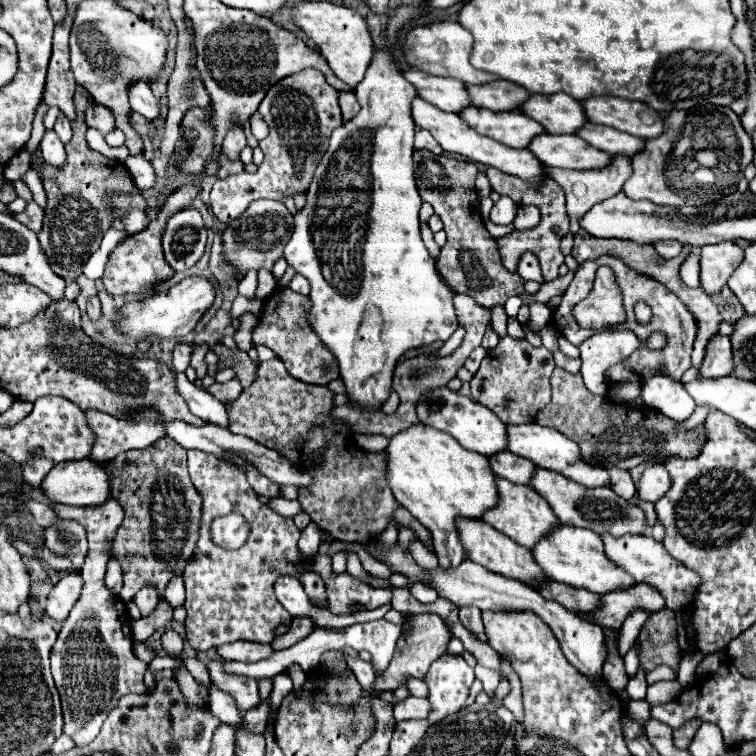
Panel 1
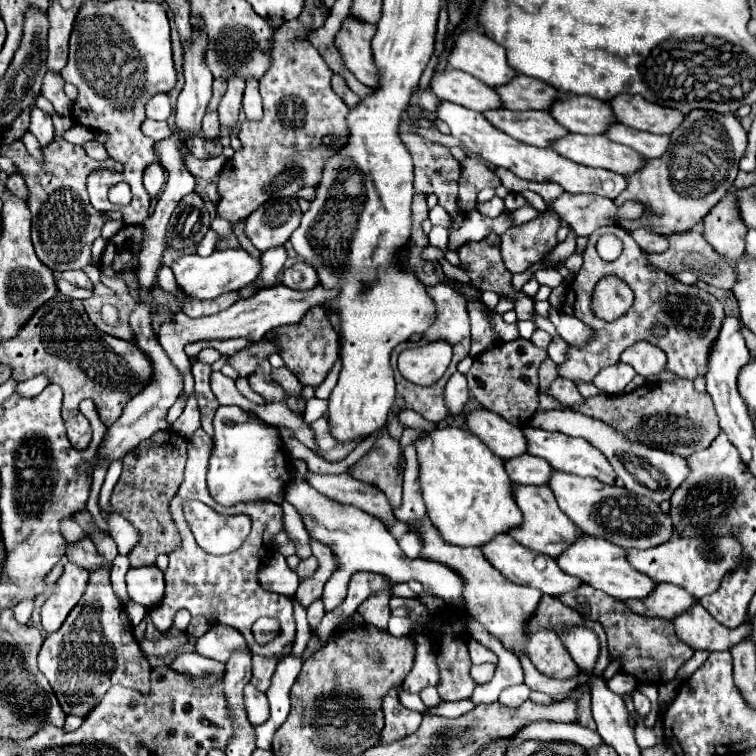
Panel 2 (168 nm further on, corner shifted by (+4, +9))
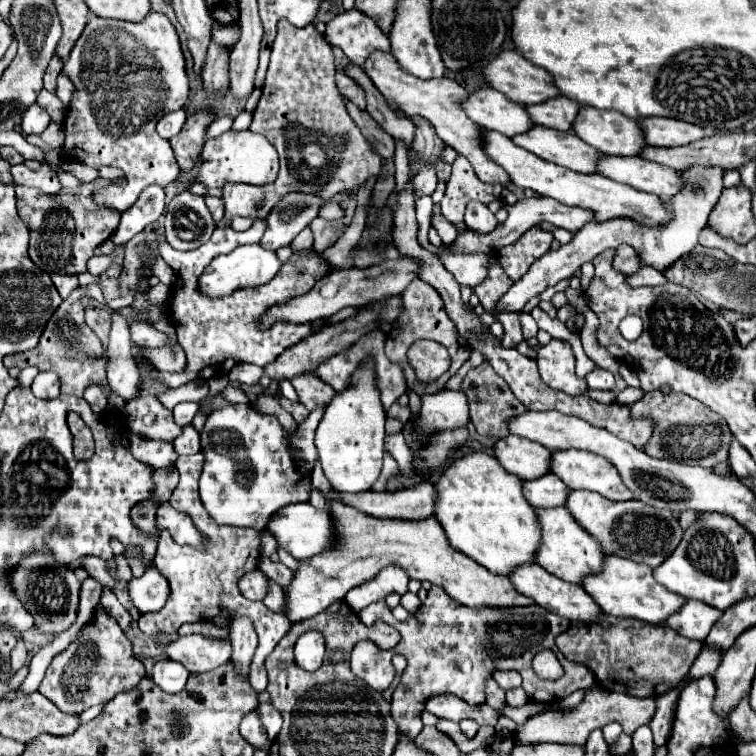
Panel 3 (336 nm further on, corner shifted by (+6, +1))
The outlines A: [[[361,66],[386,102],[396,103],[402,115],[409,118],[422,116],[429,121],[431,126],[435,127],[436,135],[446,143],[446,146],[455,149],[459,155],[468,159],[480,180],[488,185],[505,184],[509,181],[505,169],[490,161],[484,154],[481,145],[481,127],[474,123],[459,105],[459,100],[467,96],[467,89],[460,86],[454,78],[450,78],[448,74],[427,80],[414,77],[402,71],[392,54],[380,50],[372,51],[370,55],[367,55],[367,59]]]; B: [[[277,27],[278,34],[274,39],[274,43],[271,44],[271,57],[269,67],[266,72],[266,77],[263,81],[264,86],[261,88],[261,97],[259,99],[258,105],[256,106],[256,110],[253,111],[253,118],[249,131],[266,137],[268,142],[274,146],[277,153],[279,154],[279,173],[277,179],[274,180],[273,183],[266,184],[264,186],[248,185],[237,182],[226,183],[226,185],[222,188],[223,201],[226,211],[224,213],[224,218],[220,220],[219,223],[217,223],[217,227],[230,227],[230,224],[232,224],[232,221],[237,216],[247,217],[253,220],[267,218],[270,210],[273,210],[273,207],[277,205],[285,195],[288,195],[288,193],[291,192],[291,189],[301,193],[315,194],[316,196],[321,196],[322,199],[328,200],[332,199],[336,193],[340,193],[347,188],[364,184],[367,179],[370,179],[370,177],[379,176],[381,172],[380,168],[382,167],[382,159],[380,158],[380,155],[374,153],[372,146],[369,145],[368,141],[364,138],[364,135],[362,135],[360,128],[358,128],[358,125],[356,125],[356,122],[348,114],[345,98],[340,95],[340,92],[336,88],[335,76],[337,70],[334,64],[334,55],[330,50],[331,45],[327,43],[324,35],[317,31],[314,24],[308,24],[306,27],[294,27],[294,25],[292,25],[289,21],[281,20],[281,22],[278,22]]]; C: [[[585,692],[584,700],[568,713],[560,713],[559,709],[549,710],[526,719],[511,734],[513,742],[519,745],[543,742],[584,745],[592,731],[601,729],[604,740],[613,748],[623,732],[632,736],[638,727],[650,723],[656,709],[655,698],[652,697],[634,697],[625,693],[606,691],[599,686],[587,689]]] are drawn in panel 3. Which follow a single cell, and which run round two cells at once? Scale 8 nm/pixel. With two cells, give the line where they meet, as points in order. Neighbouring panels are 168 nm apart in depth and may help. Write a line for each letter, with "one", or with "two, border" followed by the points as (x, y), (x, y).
A: one
B: one
C: two, border (601, 729), (608, 722), (616, 721), (623, 731)

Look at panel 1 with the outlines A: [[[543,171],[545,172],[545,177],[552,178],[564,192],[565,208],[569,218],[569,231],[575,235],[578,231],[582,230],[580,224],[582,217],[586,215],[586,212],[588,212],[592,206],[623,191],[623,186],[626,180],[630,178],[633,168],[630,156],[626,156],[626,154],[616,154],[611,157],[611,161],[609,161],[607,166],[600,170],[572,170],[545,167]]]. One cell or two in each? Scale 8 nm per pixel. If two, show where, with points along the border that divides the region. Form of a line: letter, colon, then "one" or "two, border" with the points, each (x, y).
A: one

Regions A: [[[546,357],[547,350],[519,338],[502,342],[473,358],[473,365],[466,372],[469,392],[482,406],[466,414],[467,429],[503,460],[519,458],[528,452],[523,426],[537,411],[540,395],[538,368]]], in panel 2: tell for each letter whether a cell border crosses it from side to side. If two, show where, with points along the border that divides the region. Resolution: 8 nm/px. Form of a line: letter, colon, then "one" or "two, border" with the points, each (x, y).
A: two, border (481, 408), (491, 410), (510, 423), (522, 426)

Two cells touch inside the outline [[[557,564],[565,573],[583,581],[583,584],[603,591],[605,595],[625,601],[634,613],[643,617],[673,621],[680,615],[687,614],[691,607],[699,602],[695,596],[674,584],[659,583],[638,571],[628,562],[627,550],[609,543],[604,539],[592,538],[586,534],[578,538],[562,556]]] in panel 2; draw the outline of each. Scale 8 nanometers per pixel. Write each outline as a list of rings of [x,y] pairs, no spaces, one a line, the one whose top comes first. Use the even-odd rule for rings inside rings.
[[[586,534],[578,538],[562,556],[557,559],[557,564],[565,573],[583,581],[583,584],[603,591],[605,595],[615,597],[621,601],[645,599],[655,592],[659,582],[638,571],[628,562],[627,550],[609,543],[604,539],[592,538]]]
[[[659,583],[653,594],[645,599],[625,601],[634,613],[643,617],[673,621],[687,614],[699,602],[695,596],[674,584]]]

